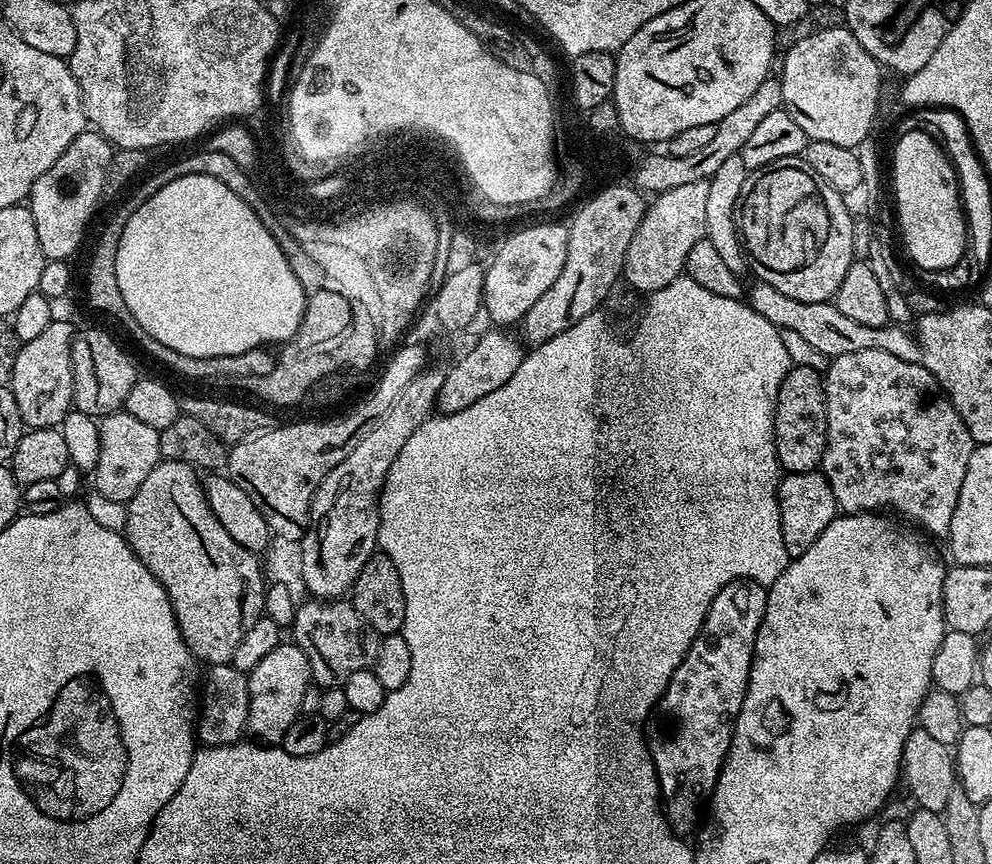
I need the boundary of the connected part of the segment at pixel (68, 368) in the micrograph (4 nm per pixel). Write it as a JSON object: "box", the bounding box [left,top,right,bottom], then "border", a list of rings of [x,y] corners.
{"box":[10,318,74,429],"border":[[[54,318],[38,338],[23,341],[14,358],[10,383],[18,414],[29,429],[55,428],[73,407],[72,402],[72,338],[74,328]]]}

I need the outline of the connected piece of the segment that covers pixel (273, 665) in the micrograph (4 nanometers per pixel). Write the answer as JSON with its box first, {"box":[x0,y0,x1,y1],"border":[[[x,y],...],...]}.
{"box":[247,642,313,746],"border":[[[282,642],[254,670],[247,673],[250,706],[248,707],[249,733],[253,732],[257,741],[268,746],[276,746],[283,741],[286,730],[290,730],[290,722],[300,715],[302,693],[313,683],[310,662],[306,662],[306,654],[297,644]]]}

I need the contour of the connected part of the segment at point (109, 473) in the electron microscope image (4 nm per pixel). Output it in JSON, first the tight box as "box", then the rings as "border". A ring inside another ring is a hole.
{"box":[94,412,160,502],"border":[[[112,412],[99,421],[100,426],[100,453],[98,462],[94,466],[96,472],[95,491],[100,492],[106,498],[114,498],[114,502],[128,501],[138,494],[138,486],[146,482],[150,470],[159,464],[160,433],[154,430],[154,426],[146,426],[146,422],[134,418],[134,414],[125,412]]]}

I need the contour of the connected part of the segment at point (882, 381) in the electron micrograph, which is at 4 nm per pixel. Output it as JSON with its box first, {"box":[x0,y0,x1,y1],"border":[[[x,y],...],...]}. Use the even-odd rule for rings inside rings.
{"box":[820,348,974,537],"border":[[[881,348],[847,352],[831,357],[827,364],[828,372],[823,373],[823,378],[828,444],[824,447],[820,468],[826,482],[830,482],[830,490],[834,490],[837,509],[844,514],[877,510],[901,512],[896,514],[909,516],[904,518],[925,533],[947,537],[974,442],[940,383],[917,361],[903,360]]]}

